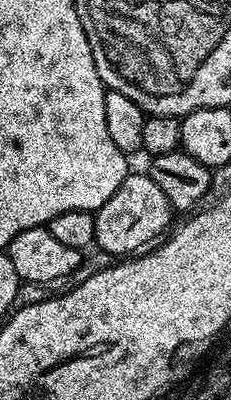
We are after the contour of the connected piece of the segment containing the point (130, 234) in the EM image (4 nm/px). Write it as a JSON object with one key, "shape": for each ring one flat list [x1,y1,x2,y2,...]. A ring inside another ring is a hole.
{"shape":[[127,174,120,189,116,189,116,193,112,193,108,201,104,201,102,208,94,212,96,221,94,241,97,250,111,257,133,256,147,245,153,244,159,237,167,234,166,226,170,223,170,215,172,216,172,208,168,197,164,197,160,185,156,185,156,181,152,181,149,174],[145,243,150,244,145,245]]}

